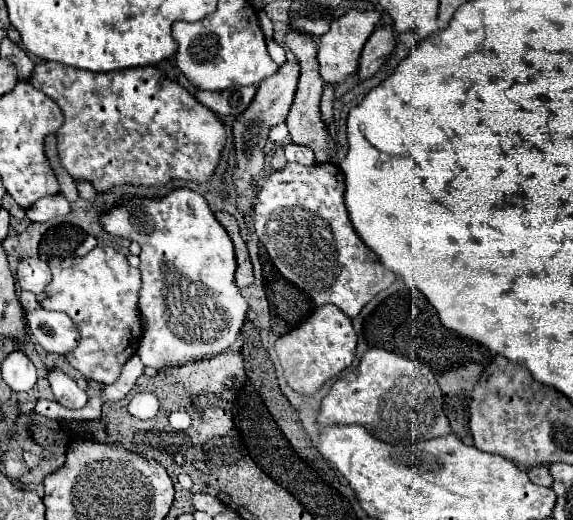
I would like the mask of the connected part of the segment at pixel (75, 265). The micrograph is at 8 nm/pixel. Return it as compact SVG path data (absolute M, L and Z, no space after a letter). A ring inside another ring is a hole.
M97 246L85 256L49 258L49 268L53 280L45 288L41 306L45 310L65 312L75 322L81 336L79 346L65 358L87 380L113 384L119 378L123 364L137 352L141 340L139 268L129 266L127 256L111 246Z

